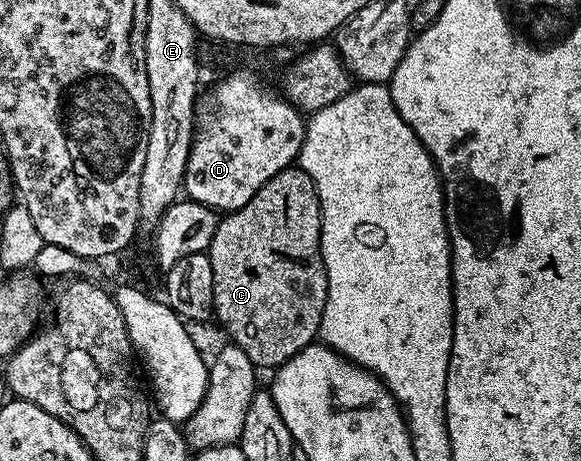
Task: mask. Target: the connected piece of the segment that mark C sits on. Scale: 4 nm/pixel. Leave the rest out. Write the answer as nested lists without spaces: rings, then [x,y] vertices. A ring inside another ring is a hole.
[[[284,168],[251,202],[222,215],[207,251],[213,275],[213,316],[225,327],[226,337],[238,344],[258,369],[276,370],[318,339],[329,287],[321,253],[321,203],[315,182],[303,169]]]

